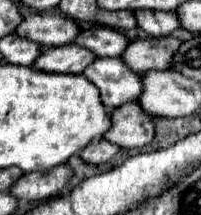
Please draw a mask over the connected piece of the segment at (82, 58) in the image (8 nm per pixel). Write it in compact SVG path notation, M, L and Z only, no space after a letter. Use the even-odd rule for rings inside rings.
M66 44L58 48L44 48L40 58L34 62L34 68L44 72L64 72L64 74L82 74L86 66L96 60L96 54L78 46Z

